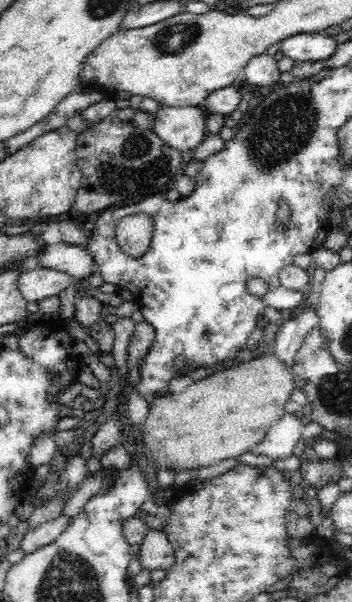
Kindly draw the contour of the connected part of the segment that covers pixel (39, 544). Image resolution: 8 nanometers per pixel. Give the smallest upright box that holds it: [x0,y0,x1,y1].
[20,514,72,555]

